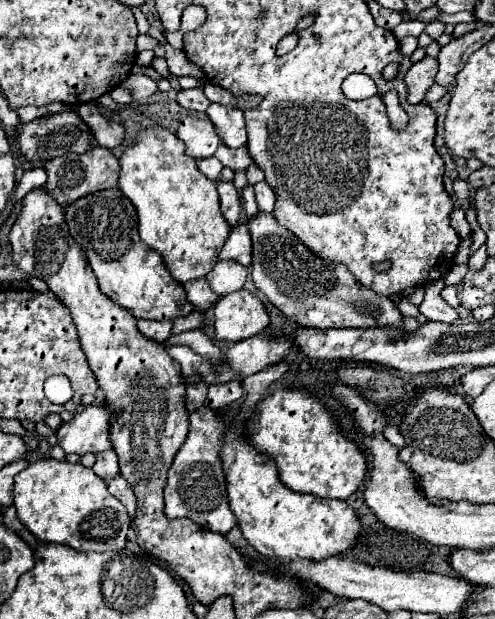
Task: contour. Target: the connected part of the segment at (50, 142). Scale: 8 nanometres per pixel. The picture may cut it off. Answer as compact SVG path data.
M64 110L64 112L58 112L58 114L36 118L28 124L22 124L18 128L18 132L20 132L20 136L18 136L20 152L24 154L26 160L30 160L34 164L48 162L56 156L66 156L70 150L76 152L76 154L84 154L84 152L88 152L90 148L96 146L92 130L74 110Z

